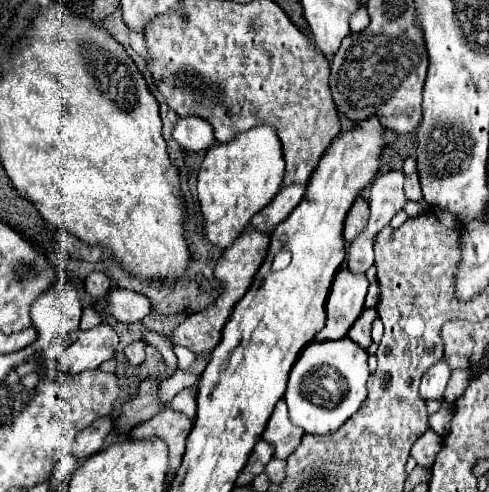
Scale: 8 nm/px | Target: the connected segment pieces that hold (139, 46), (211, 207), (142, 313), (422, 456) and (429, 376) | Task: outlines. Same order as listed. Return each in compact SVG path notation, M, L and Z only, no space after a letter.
M129 31L129 41L131 41L131 47L133 47L141 57L145 57L145 59L151 57L149 51L147 51L147 47L145 47L145 41L143 41L141 35L137 35L135 31Z
M253 127L225 145L215 143L197 173L197 199L205 221L205 237L223 249L229 247L243 233L249 219L279 193L283 169L281 143L271 127Z
M117 289L107 295L105 311L121 323L137 323L151 313L151 301L141 293Z
M427 429L421 439L415 441L413 449L411 449L411 455L415 457L417 465L421 467L431 467L433 465L433 459L437 455L437 447L441 447L441 437L433 431L433 429Z
M445 359L437 361L435 365L431 365L431 367L425 371L423 379L421 379L421 391L419 391L421 397L423 397L425 401L443 397L443 391L445 391L445 385L447 385L447 381L449 381L449 375L451 375L451 369L449 369L449 365L445 363Z

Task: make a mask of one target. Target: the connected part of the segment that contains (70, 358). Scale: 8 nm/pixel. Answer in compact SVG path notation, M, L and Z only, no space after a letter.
M97 325L89 331L79 331L79 337L69 345L57 361L61 373L77 375L87 369L97 369L105 359L111 359L119 343L117 333L109 325Z

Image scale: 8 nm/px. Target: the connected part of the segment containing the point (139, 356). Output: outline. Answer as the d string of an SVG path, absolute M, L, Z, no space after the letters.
M133 341L125 347L125 357L131 365L141 365L145 361L145 343L143 341Z

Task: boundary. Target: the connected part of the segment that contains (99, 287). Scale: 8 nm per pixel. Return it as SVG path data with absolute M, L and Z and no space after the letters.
M93 271L85 279L85 291L93 297L93 301L105 297L109 293L109 285L111 285L109 277L105 273L101 273L101 271Z

